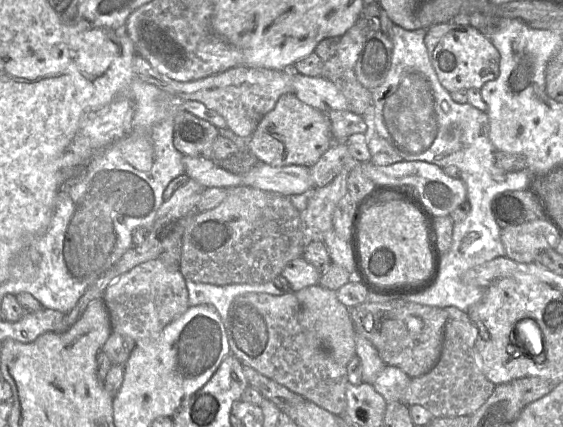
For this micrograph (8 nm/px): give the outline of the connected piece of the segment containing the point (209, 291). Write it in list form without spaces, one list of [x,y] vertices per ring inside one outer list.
[[[190,279],[185,280],[188,290],[190,306],[210,305],[216,309],[223,324],[228,318],[233,301],[247,293],[265,293],[273,296],[282,296],[287,291],[279,290],[272,282],[262,284],[231,284],[216,286],[197,283]]]

